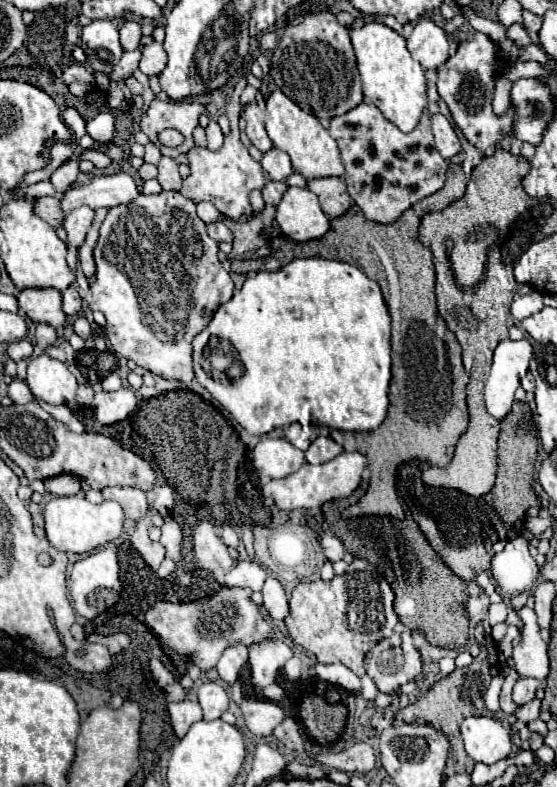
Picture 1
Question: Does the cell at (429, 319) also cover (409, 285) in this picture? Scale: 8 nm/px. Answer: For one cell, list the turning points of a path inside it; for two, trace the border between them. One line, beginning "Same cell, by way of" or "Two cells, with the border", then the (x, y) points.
Same cell, by way of (416, 302)

